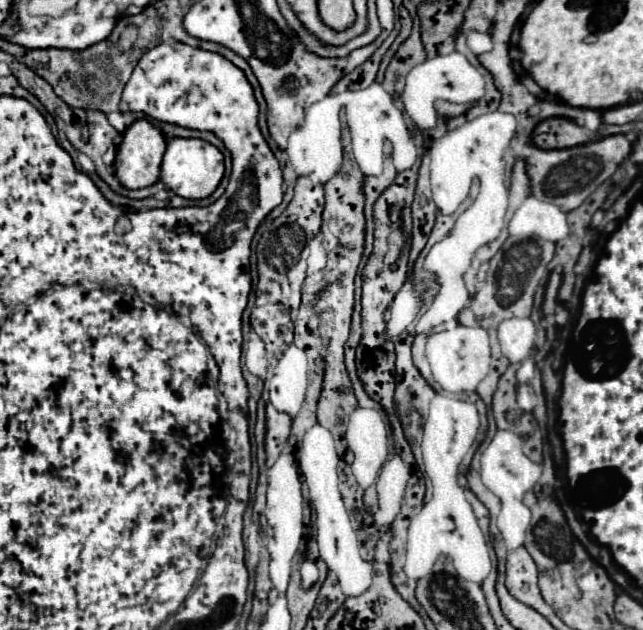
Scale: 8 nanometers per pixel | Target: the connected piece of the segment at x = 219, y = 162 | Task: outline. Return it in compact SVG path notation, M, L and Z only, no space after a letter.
M172 138L170 140L162 166L160 166L160 180L174 194L182 198L192 198L192 200L208 198L220 184L222 176L224 176L224 156L216 146L198 138Z

